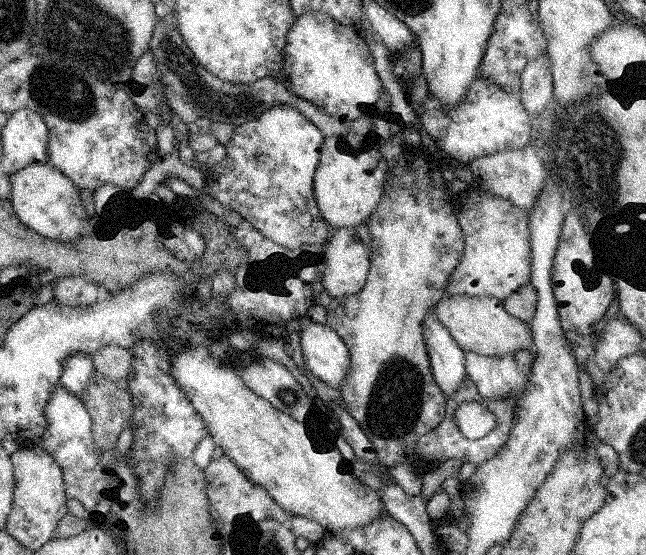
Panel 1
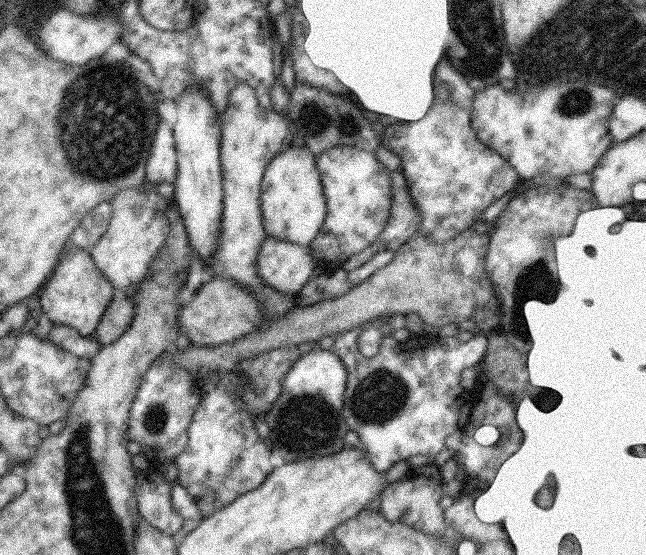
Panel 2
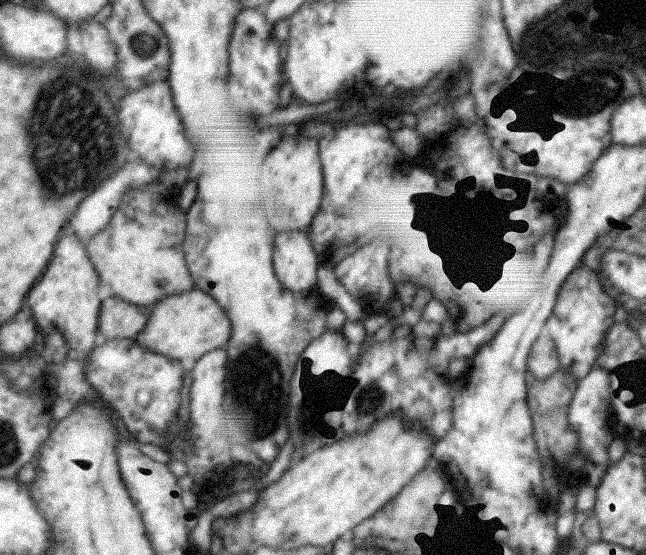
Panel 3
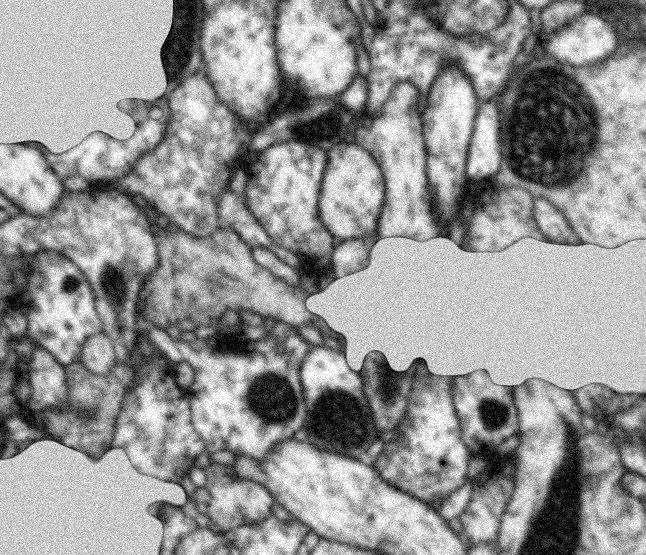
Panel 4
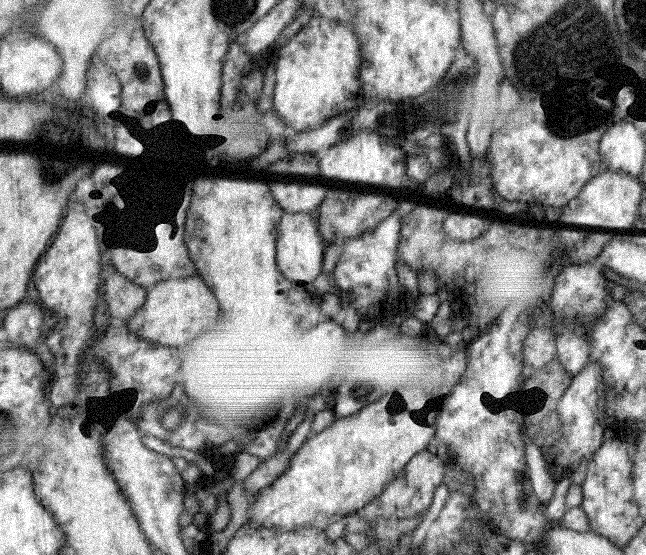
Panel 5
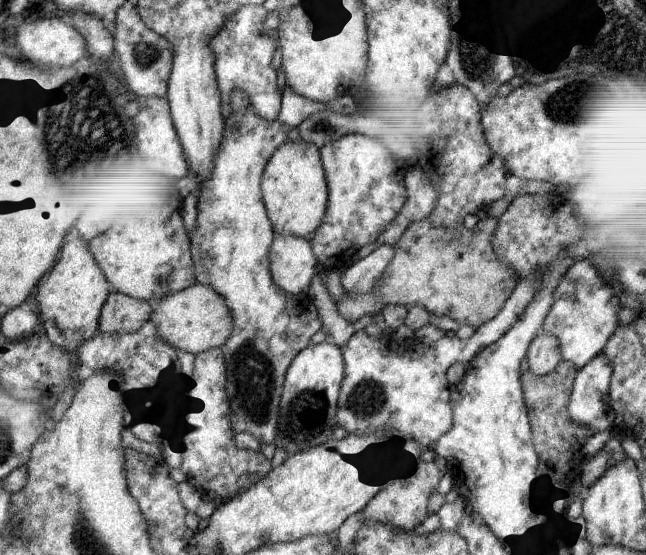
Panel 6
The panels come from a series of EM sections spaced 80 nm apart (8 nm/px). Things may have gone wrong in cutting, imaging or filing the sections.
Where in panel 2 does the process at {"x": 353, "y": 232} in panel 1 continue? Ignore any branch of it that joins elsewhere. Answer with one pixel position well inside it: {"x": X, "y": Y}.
{"x": 286, "y": 267}

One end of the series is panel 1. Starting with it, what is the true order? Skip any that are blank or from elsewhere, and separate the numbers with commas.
1, 5, 3, 6, 4, 2

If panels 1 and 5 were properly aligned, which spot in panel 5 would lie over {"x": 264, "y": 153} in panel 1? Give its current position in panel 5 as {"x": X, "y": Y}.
{"x": 379, "y": 173}

